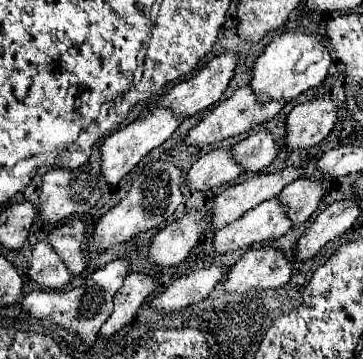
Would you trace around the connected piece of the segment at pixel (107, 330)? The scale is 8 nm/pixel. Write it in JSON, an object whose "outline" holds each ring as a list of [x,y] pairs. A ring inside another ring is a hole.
{"outline":[[[132,272],[126,280],[124,286],[116,292],[114,298],[114,312],[112,316],[104,322],[104,326],[100,328],[98,336],[112,336],[116,334],[122,326],[126,326],[138,312],[138,308],[146,302],[148,294],[152,294],[156,288],[156,276],[154,274],[138,274]]]}

